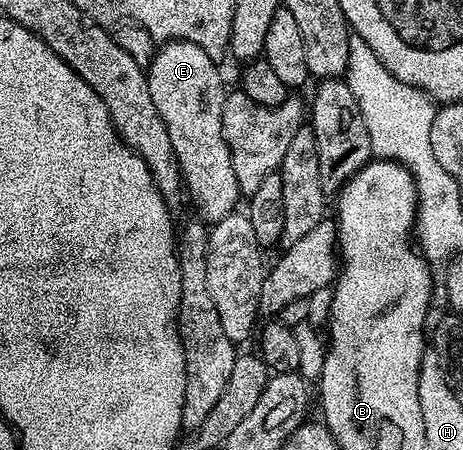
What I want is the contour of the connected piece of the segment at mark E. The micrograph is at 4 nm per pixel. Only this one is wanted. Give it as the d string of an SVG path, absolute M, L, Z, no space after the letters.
M172 40L160 45L155 51L155 59L152 60L149 69L146 71L149 93L153 96L153 103L157 106L161 120L165 122L169 137L176 152L179 166L182 170L182 179L185 183L189 198L195 201L199 209L198 217L214 224L221 221L225 216L236 213L235 206L241 199L237 172L233 172L233 160L231 150L227 147L227 141L223 137L223 99L225 89L223 82L219 79L219 70L216 59L210 58L207 53L197 44Z

